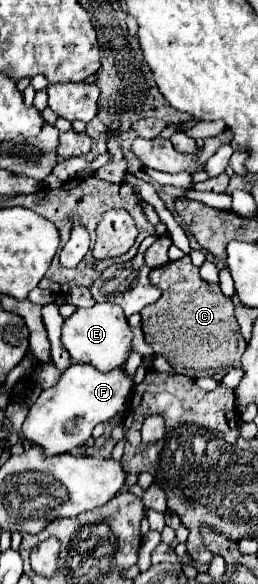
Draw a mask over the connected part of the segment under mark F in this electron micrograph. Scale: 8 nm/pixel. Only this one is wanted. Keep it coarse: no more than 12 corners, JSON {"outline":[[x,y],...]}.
{"outline":[[69,366],[41,392],[23,436],[43,456],[83,446],[123,412],[123,368]]}

